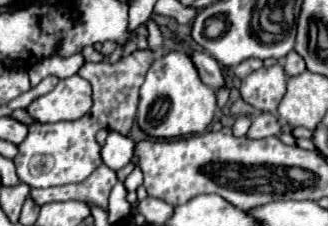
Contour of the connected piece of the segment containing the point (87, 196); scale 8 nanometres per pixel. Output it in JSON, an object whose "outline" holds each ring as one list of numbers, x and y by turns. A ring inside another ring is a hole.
{"outline":[[99,166,93,170,89,178,85,178,79,184,63,184,55,188,45,190,31,190,31,200,39,206,49,202,65,202,65,200,79,200,89,206,99,206,107,210,107,196,109,196,109,184,115,184,117,176,111,168],[111,178,111,180,109,180]]}

